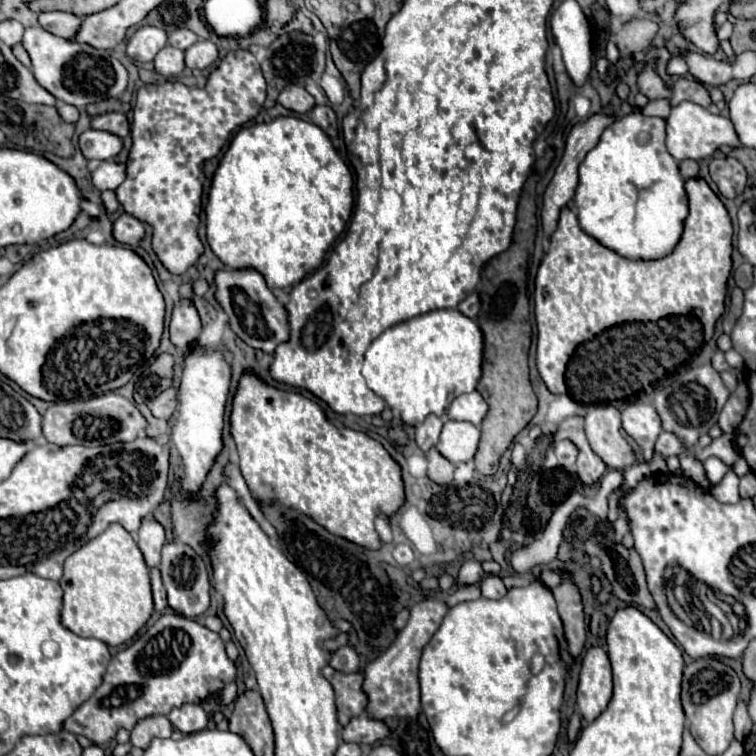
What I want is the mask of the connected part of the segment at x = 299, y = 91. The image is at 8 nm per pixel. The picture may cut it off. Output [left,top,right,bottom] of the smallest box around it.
[278,85,314,113]

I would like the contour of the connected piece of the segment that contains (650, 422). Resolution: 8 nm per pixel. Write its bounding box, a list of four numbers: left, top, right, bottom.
[622,403,662,461]

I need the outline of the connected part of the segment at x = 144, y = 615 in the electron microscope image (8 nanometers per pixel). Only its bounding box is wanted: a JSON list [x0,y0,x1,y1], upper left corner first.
[60,523,154,647]

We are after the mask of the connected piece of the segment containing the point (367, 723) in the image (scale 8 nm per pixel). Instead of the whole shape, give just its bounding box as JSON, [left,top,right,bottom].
[342,715,388,743]

